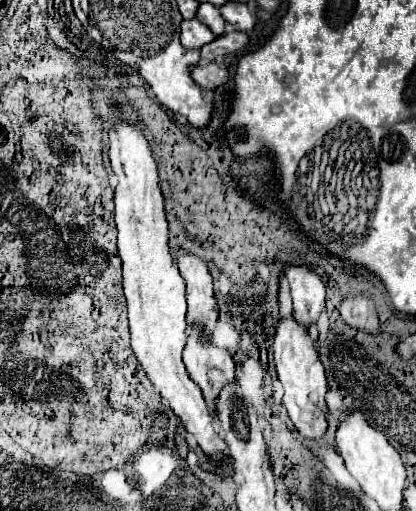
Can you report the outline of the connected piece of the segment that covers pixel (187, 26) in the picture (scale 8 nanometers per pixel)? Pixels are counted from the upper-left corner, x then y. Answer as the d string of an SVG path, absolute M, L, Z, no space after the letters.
M183 20L181 24L181 44L185 48L203 48L217 36L199 20Z

